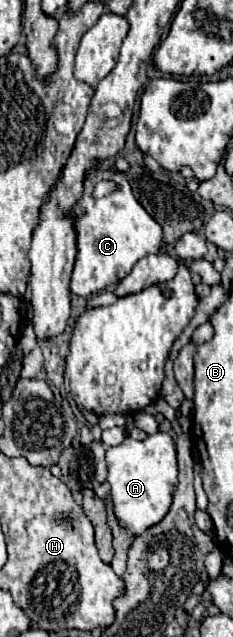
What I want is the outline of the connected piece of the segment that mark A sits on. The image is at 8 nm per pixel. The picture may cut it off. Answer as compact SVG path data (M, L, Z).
M157 432L145 440L133 440L127 436L119 446L107 448L107 468L113 512L121 528L133 536L141 536L147 528L159 524L169 512L171 498L177 488L175 440L165 432Z

